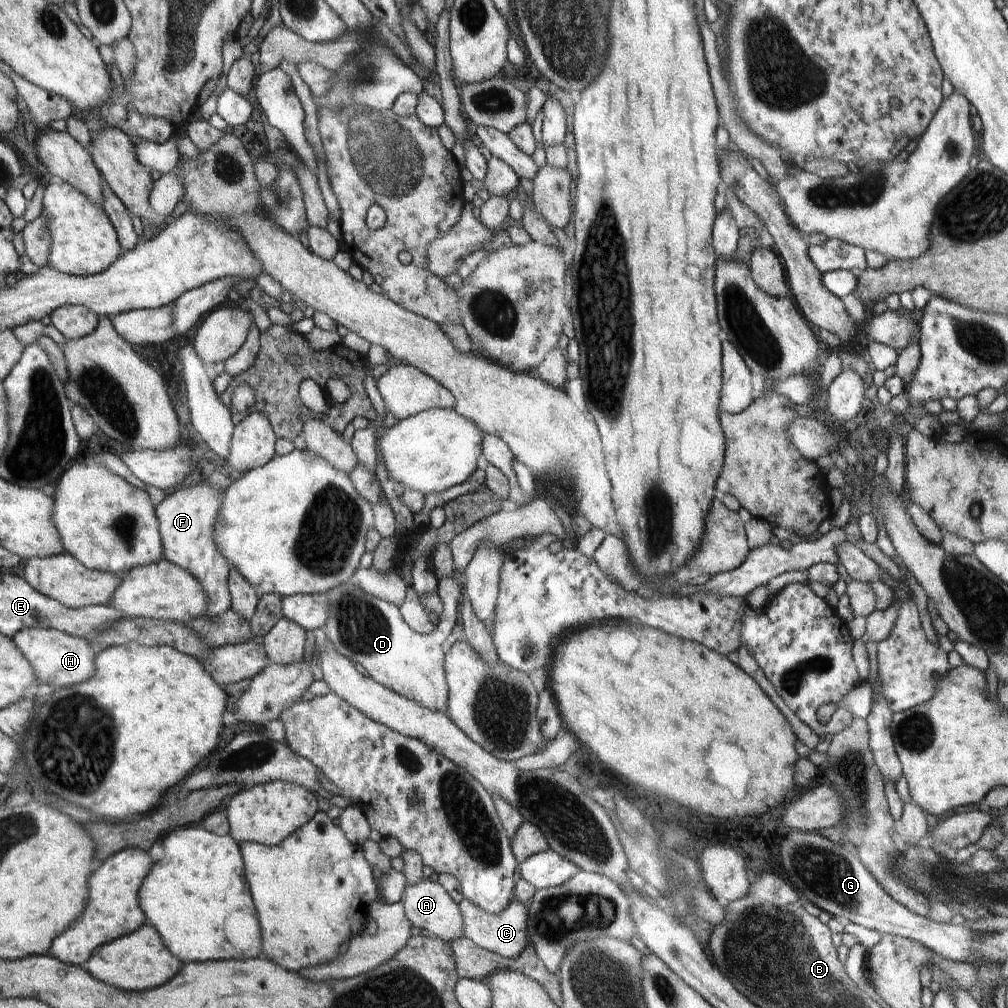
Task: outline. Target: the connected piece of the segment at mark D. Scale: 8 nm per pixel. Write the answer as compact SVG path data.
M456 570L454 578L442 577L439 579L437 593L443 602L443 613L441 614L440 622L435 625L435 629L430 634L423 635L412 630L404 622L400 609L396 605L374 598L350 582L342 583L327 592L329 617L324 630L327 634L328 642L338 651L338 654L345 656L353 663L361 664L376 682L383 684L390 690L396 691L404 698L421 704L427 709L446 713L449 688L444 664L447 651L445 641L450 636L456 622L456 606L458 602L462 602L460 587L463 588L463 584L463 573Z

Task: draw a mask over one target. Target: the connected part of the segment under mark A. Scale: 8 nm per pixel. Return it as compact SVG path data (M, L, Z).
M427 878L416 886L406 885L401 900L407 919L414 925L441 938L444 942L453 943L460 937L464 937L464 919L462 918L459 903L454 902L440 883L433 883Z

